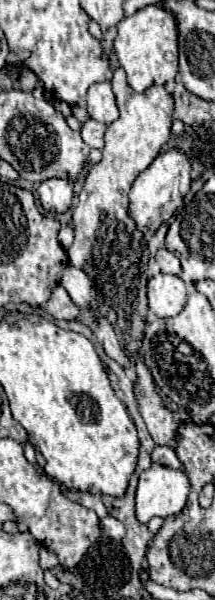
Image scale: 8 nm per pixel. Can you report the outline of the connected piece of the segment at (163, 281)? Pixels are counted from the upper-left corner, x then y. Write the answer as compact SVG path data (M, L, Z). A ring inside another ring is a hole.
M157 274L147 282L149 310L159 318L177 316L187 302L185 292L185 284L179 276Z

